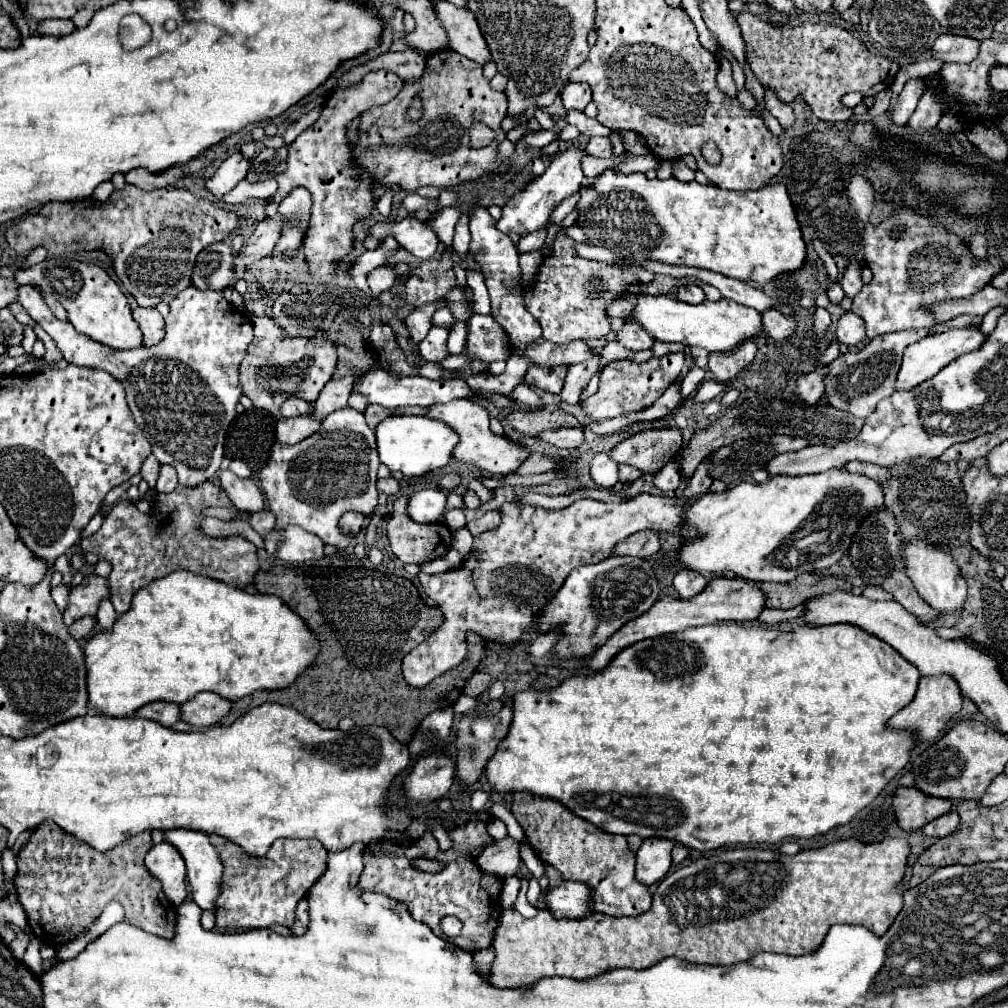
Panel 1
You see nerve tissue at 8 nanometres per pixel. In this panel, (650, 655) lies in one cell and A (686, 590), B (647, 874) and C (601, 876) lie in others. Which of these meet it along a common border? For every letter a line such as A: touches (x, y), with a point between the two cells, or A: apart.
A: apart
B: touches (659, 837)
C: touches (570, 811)

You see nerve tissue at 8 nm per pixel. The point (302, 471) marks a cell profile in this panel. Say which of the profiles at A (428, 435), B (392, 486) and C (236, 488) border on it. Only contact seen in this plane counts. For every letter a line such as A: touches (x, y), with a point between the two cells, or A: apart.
A: touches (377, 446)
B: touches (376, 486)
C: touches (261, 490)

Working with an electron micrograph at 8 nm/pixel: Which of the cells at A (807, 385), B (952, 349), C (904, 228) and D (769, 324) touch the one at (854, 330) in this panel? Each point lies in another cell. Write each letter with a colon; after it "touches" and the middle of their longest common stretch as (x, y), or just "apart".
A: apart
B: apart
C: touches (865, 330)
D: apart

